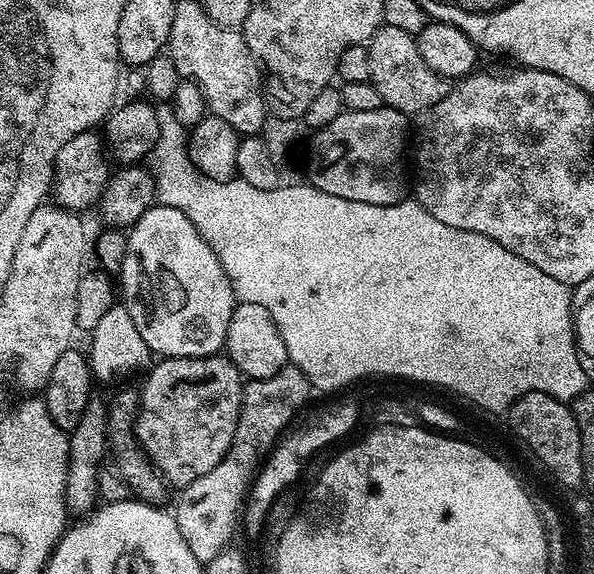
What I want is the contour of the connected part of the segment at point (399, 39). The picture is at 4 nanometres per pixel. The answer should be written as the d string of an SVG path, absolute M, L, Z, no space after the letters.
M384 24L375 31L366 45L369 54L370 83L381 94L384 105L395 108L398 112L426 114L430 108L437 106L441 98L449 91L449 81L446 76L429 70L425 58L421 58L421 50L417 50L415 37L405 30L397 30L397 26Z

